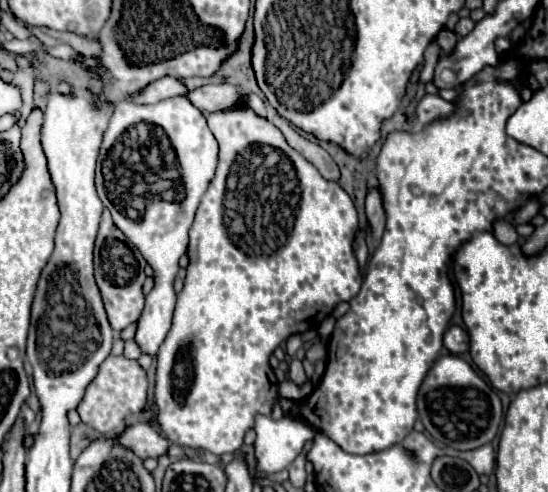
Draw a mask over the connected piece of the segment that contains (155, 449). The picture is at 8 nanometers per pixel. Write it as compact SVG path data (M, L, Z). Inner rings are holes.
M136 423L132 425L122 437L120 437L122 445L134 449L134 453L138 453L138 457L148 459L148 457L162 457L168 453L170 441L158 433L154 427L150 427L148 423Z

